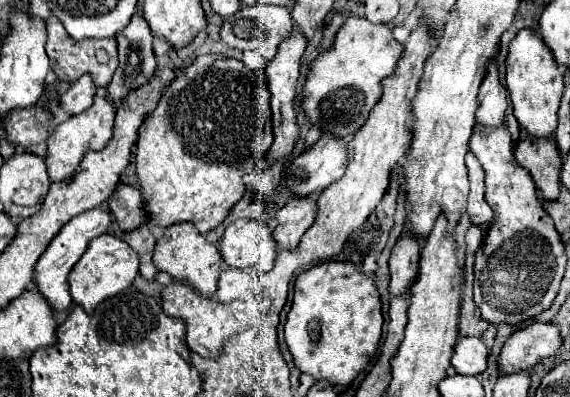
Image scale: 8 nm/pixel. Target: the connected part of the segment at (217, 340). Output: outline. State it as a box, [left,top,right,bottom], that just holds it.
[161,268,265,358]

